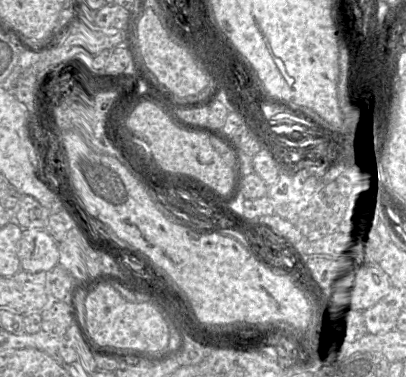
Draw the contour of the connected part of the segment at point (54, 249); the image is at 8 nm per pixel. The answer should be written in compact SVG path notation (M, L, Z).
M23 229L19 240L21 270L47 272L58 265L59 243L45 229Z

